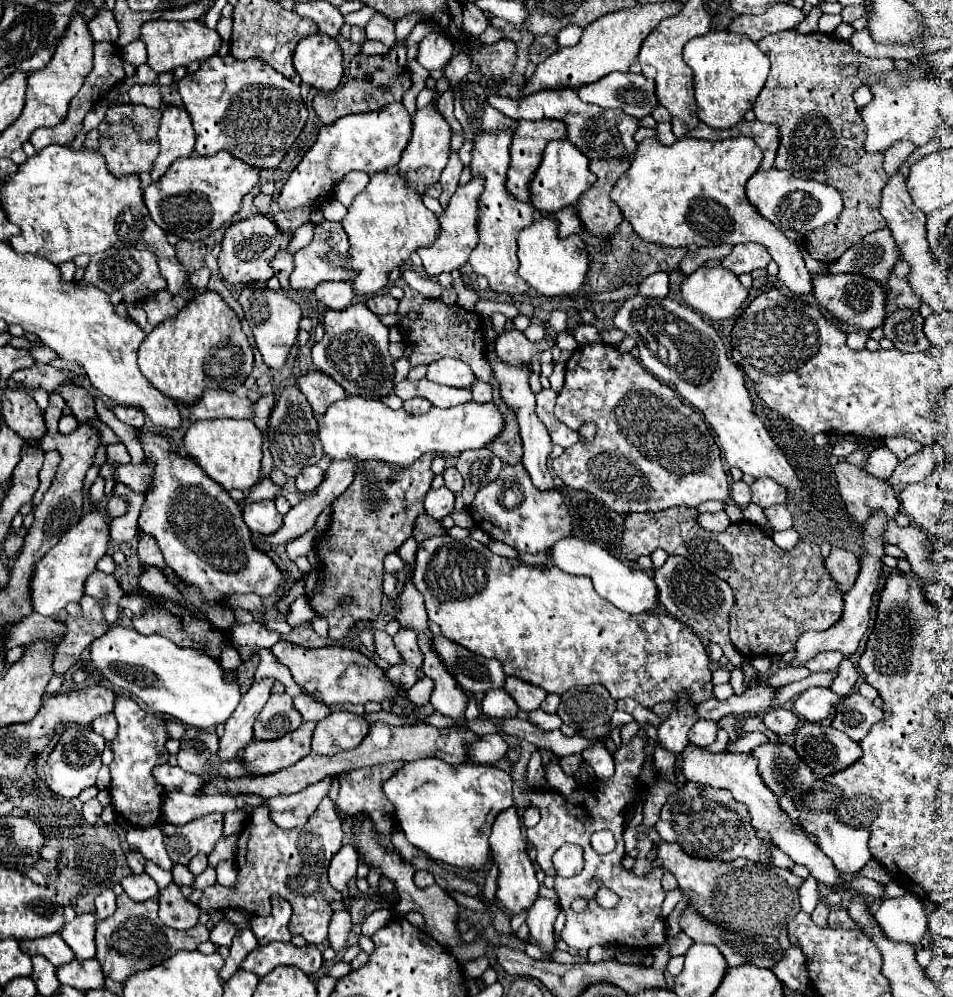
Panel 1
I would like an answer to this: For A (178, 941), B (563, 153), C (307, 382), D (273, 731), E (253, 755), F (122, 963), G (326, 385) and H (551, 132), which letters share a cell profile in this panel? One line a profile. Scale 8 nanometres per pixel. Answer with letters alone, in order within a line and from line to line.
A F
B
C G
D
E
H

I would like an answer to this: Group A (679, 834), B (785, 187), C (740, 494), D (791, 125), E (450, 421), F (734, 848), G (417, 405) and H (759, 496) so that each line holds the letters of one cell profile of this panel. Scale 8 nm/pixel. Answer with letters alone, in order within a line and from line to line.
A F
B
C
D
E
G
H

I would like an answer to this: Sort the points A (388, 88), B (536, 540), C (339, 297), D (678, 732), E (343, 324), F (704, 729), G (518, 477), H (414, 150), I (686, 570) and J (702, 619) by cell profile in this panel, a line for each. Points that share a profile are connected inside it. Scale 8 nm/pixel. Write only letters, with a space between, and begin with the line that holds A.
A
B G
C
D
E
F
H
I J

